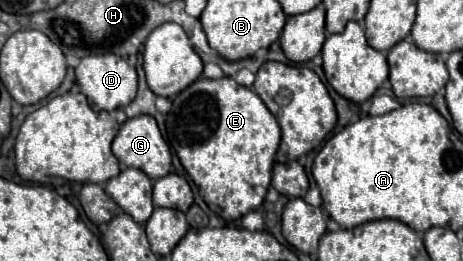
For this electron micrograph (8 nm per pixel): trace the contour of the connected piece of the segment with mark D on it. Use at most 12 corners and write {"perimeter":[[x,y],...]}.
{"perimeter":[[87,55],[75,69],[81,93],[103,111],[127,107],[137,71],[127,59]]}

